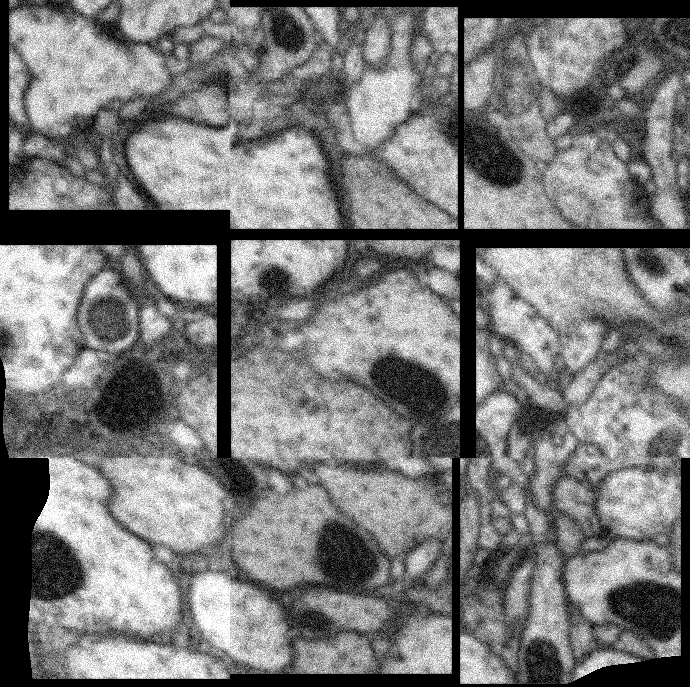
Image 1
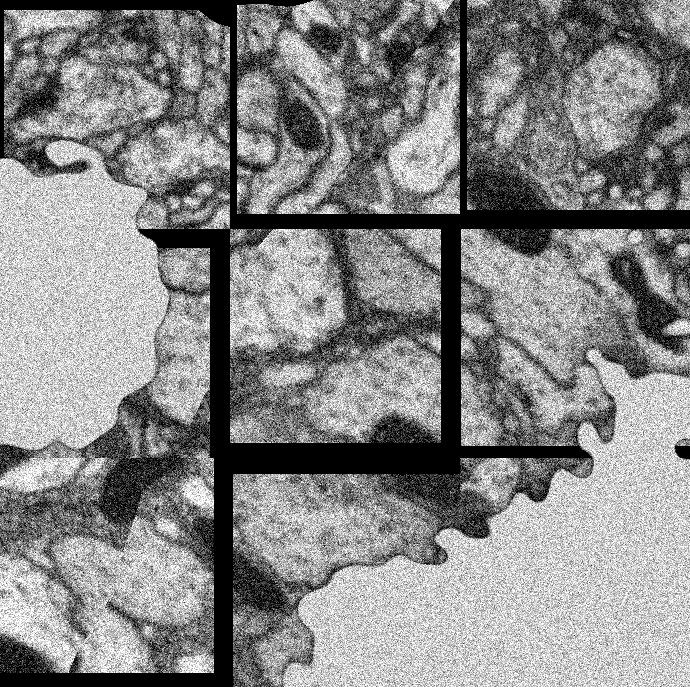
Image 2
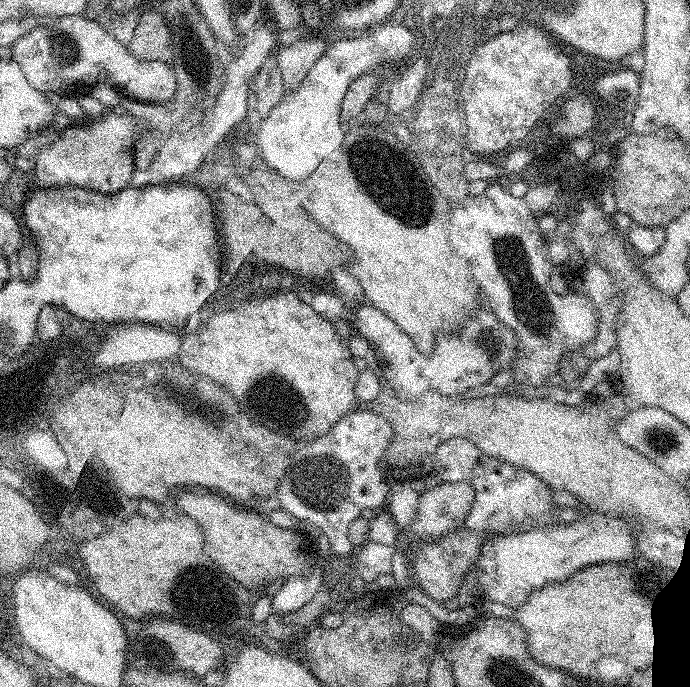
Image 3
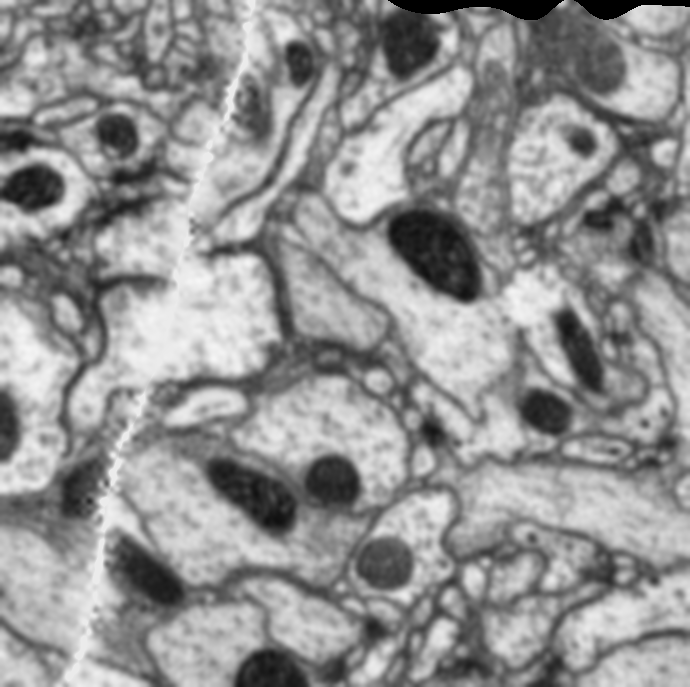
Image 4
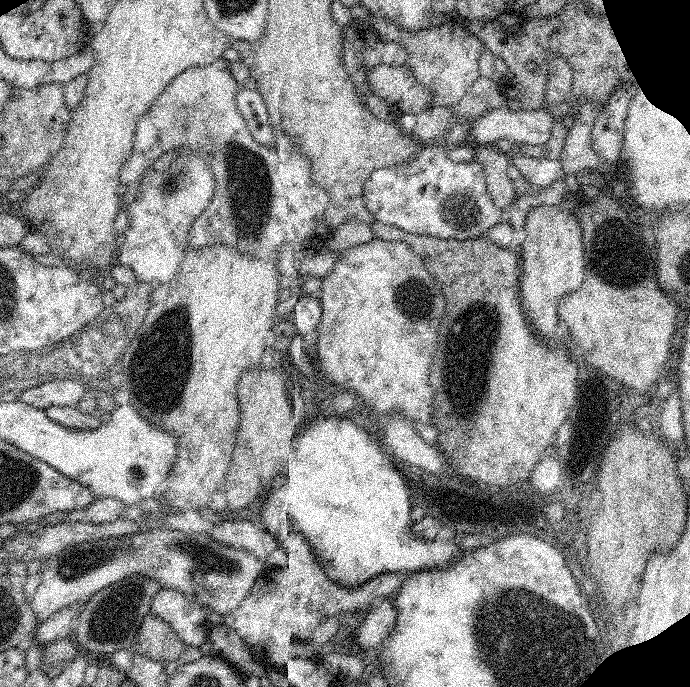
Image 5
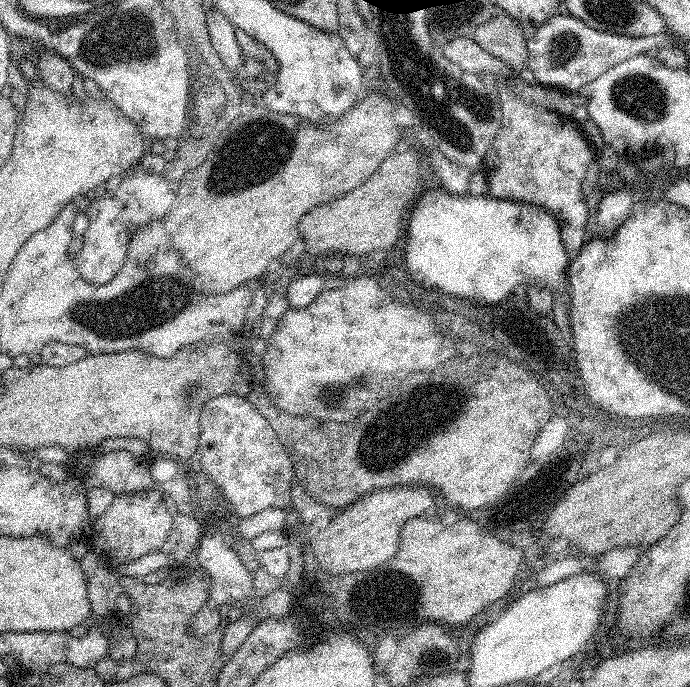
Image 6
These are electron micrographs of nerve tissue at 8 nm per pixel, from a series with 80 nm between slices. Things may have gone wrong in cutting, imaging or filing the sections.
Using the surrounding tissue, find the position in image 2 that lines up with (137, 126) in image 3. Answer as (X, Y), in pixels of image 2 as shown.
(246, 190)

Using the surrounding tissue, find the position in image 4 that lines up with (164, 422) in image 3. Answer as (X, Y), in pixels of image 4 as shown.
(227, 511)

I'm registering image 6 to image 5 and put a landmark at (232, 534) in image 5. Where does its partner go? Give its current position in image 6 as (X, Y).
(431, 147)

